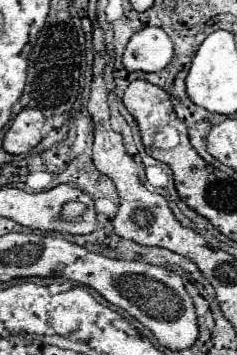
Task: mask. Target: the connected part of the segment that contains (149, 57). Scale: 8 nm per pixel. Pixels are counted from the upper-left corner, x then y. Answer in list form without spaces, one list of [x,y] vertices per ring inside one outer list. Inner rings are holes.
[[[145,27],[137,31],[123,53],[123,67],[143,73],[157,73],[165,69],[173,59],[173,43],[159,27]]]

